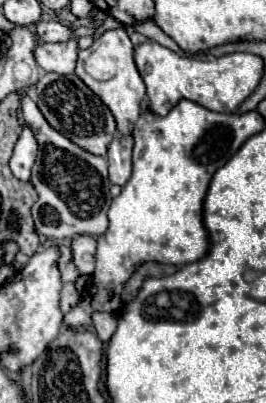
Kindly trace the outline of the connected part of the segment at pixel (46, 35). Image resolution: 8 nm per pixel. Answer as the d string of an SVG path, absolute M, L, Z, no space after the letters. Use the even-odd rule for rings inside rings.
M51 20L51 22L37 22L35 24L35 34L43 42L65 42L67 38L73 36L73 32L67 26L59 24L55 20Z

